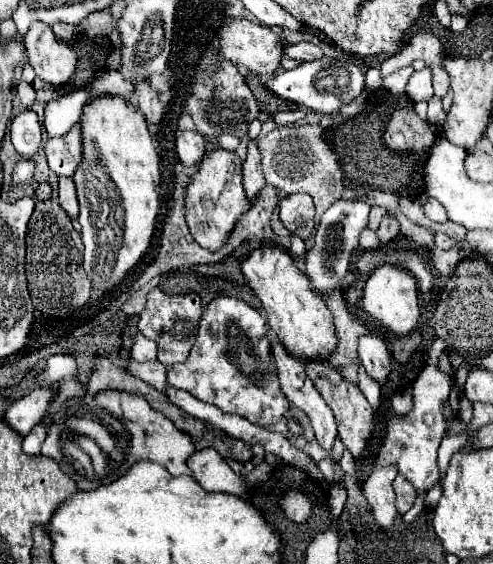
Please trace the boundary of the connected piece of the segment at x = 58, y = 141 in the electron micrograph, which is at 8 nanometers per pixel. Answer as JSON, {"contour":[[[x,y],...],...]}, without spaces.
{"contour":[[[74,125],[66,137],[48,139],[44,145],[48,167],[60,177],[72,177],[82,161],[82,135],[80,125]]]}

